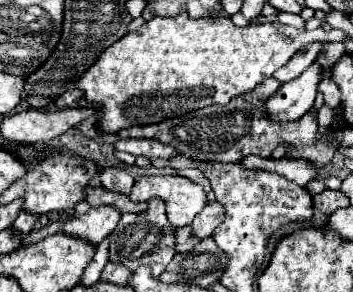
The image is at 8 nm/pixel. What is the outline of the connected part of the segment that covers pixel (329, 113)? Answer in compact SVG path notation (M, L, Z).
M323 106L323 108L317 112L317 122L319 122L319 126L323 126L323 128L331 128L333 122L335 122L335 110Z

